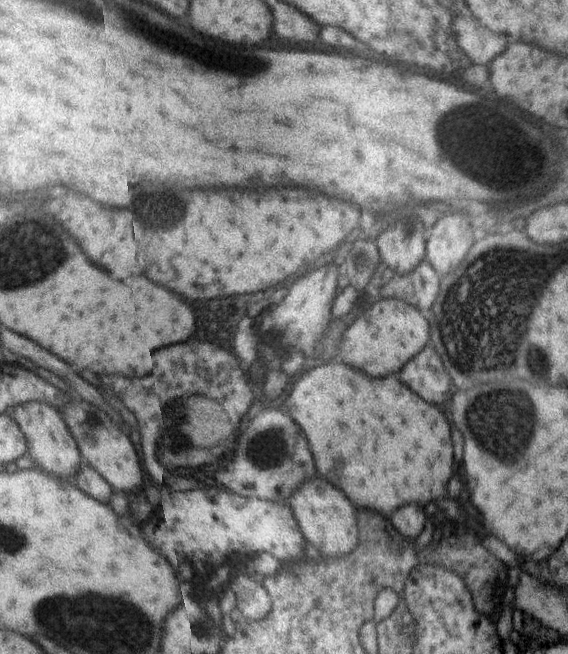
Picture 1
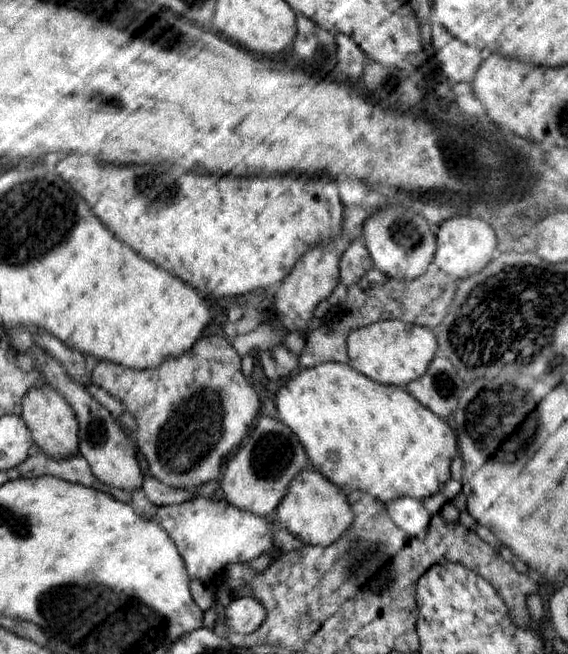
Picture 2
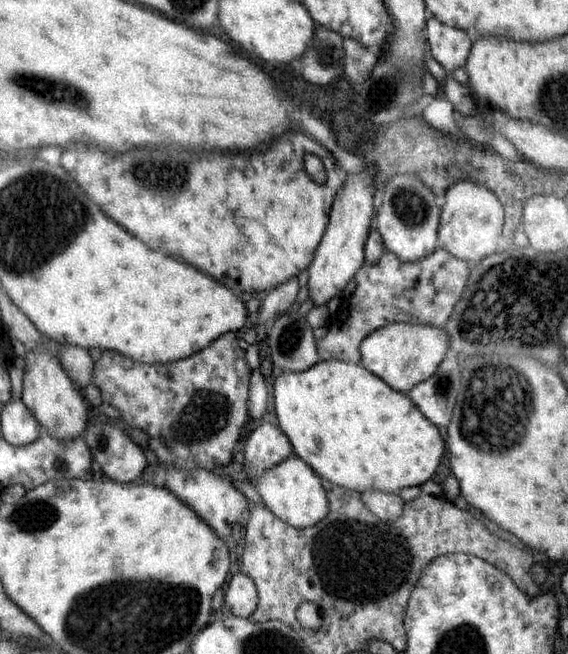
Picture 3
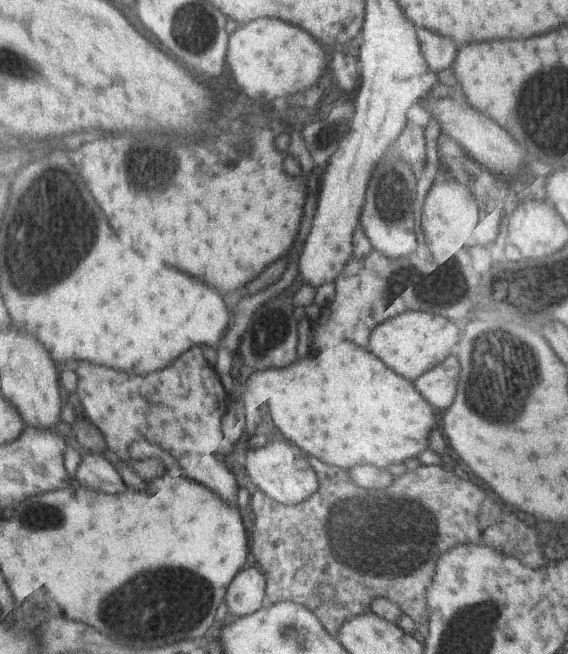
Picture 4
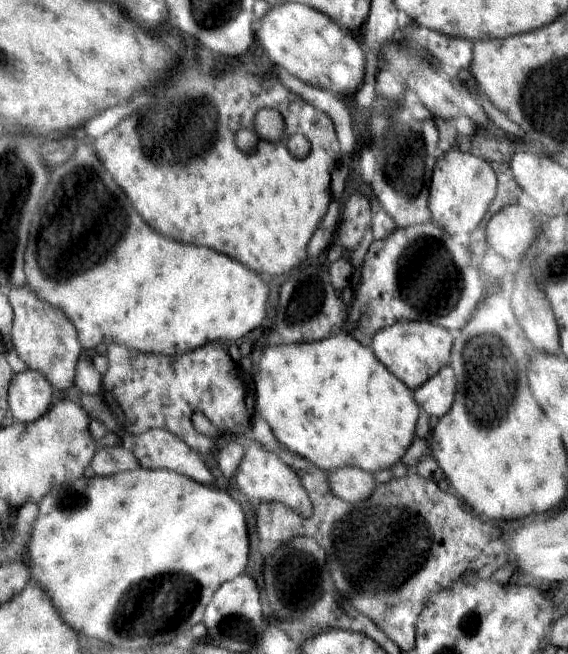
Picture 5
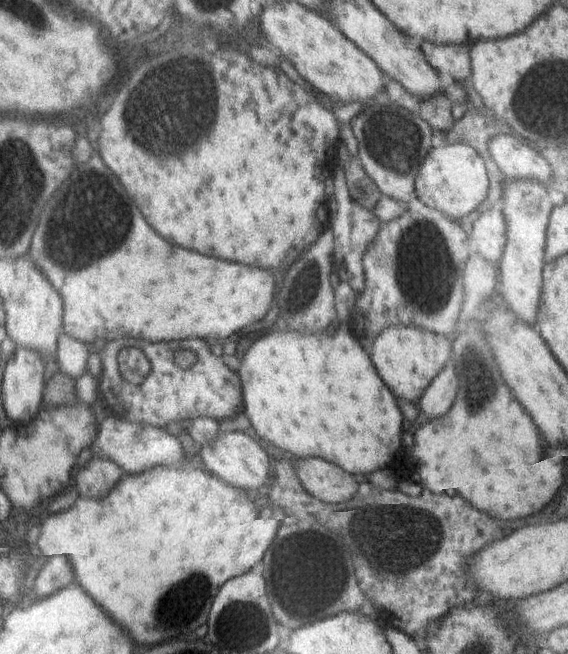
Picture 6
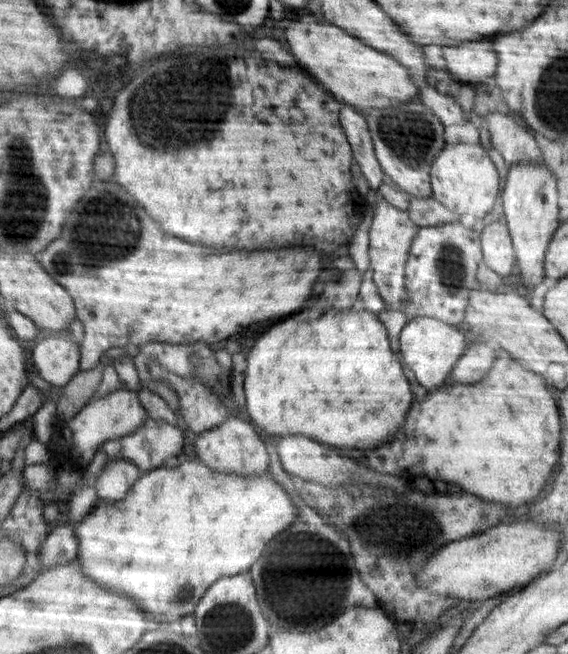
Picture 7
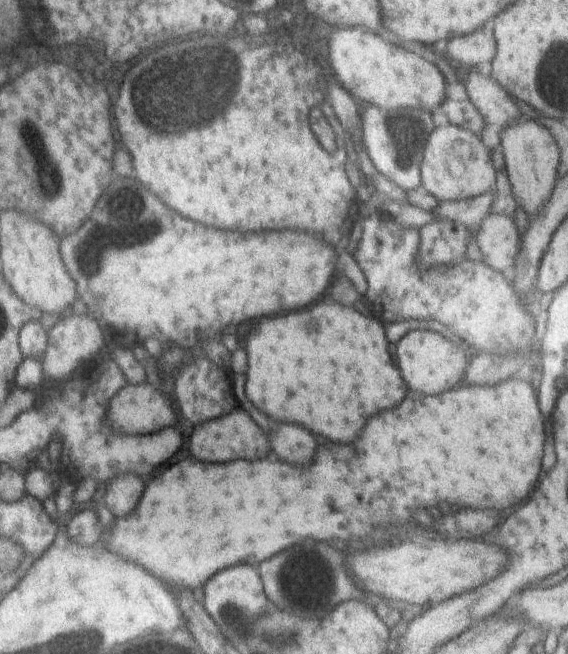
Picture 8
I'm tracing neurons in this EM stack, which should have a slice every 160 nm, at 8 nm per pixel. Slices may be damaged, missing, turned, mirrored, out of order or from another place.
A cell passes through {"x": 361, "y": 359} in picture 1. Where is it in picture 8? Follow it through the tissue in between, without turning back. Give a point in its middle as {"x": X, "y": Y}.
{"x": 430, "y": 363}

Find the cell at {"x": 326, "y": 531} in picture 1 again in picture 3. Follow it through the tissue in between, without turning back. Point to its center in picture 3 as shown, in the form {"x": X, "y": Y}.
{"x": 294, "y": 491}

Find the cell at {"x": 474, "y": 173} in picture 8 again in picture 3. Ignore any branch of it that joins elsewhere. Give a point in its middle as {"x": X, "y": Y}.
{"x": 471, "y": 225}

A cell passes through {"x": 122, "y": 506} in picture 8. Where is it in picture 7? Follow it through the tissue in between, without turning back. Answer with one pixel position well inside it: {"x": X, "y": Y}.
{"x": 115, "y": 481}

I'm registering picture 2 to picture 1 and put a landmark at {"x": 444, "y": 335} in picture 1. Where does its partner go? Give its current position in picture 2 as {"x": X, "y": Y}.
{"x": 452, "y": 350}

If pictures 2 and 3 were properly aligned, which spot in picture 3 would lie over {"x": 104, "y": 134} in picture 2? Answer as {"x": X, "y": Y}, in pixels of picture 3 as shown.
{"x": 94, "y": 136}

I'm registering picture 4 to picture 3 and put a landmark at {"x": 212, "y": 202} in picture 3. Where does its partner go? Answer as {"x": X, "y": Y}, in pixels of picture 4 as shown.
{"x": 182, "y": 215}

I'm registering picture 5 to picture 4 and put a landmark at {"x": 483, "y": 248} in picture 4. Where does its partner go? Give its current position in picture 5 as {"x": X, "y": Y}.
{"x": 472, "y": 247}

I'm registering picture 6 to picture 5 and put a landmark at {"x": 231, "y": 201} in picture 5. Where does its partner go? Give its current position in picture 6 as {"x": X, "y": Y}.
{"x": 220, "y": 207}

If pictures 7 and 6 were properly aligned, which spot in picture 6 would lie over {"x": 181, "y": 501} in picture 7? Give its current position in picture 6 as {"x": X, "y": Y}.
{"x": 171, "y": 500}

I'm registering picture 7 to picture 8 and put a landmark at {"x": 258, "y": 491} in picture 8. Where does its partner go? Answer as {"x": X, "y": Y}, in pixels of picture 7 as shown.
{"x": 251, "y": 491}

